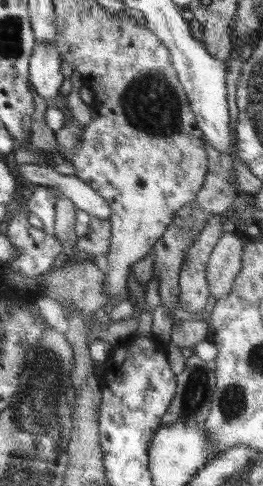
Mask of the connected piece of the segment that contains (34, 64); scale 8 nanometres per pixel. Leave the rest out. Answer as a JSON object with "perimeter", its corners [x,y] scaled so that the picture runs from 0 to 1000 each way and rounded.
{"perimeter":[[[205,88],[137,93],[122,107],[118,136],[106,140],[118,183],[133,183],[179,208],[183,218],[217,214],[209,198],[224,193],[224,177],[240,169],[236,113]]]}

